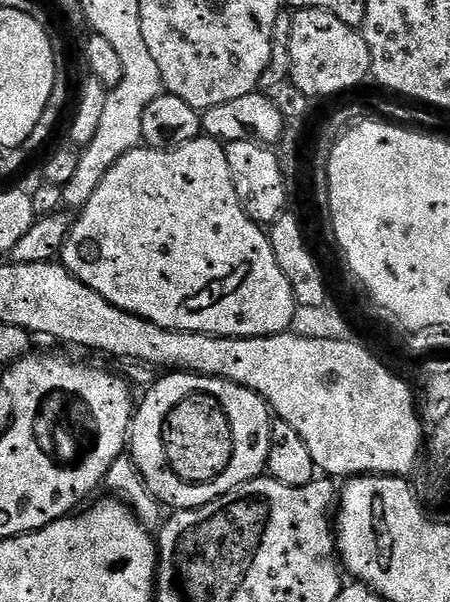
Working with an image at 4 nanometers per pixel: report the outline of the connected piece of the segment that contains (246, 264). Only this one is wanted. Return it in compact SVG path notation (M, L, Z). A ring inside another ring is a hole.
M199 137L174 150L158 151L145 145L124 153L112 169L100 181L100 189L92 193L92 197L81 208L79 219L73 220L70 235L62 247L60 262L63 267L76 276L88 289L96 289L100 297L104 297L120 310L132 313L136 317L144 317L156 325L169 331L195 331L201 335L221 335L231 339L254 339L258 335L281 335L291 330L290 322L294 319L296 304L292 285L288 285L288 277L284 277L284 269L276 265L276 253L272 253L270 236L259 224L253 223L244 213L240 201L236 197L236 189L232 185L232 173L228 173L228 157L225 146L217 139Z

